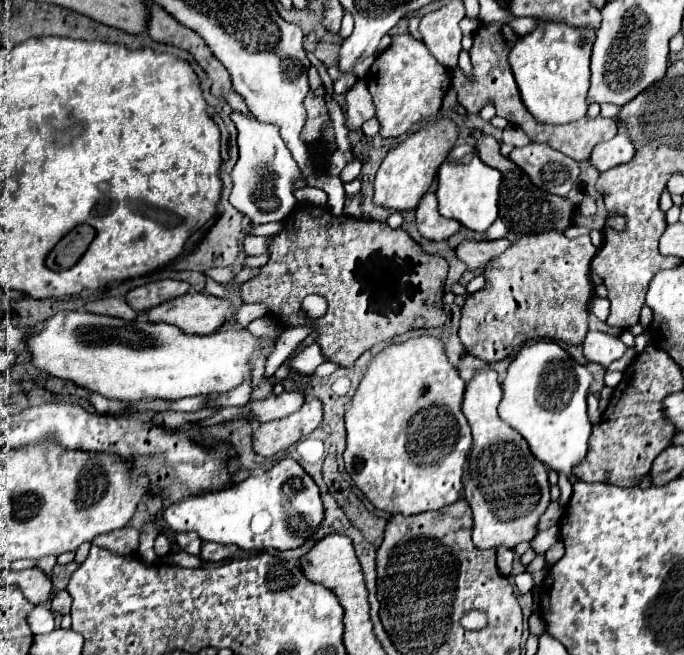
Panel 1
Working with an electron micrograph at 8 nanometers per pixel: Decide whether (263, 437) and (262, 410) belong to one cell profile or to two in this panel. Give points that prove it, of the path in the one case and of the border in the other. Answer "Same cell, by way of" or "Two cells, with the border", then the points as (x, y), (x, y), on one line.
Two cells, with the border (258, 423), (283, 419), (301, 409), (306, 399)

